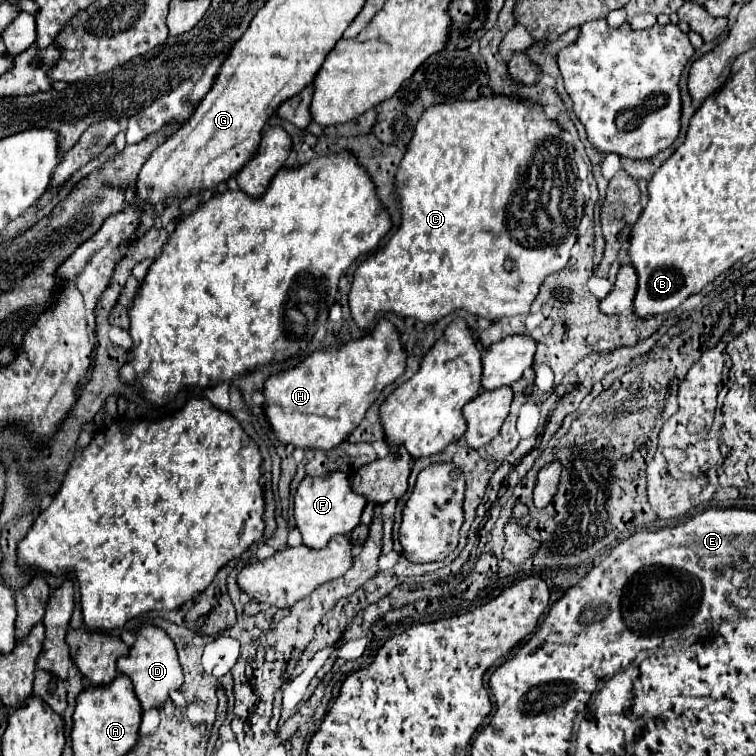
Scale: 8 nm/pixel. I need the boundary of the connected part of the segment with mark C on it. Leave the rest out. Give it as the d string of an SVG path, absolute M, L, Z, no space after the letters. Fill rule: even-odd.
M488 95L488 97L478 97L476 101L436 103L430 109L426 109L426 113L422 113L414 129L414 137L398 167L396 193L402 203L402 225L384 247L358 265L348 295L352 317L362 329L368 327L374 315L380 311L394 311L404 317L420 319L424 323L436 323L440 317L456 309L466 309L476 317L490 317L492 321L498 321L500 317L528 313L534 297L538 295L538 287L542 285L542 281L550 273L564 269L566 263L570 261L570 251L576 243L576 231L584 215L584 195L578 179L578 165L574 161L574 147L564 145L562 127L556 121L548 119L540 105L522 103L520 99L508 95Z

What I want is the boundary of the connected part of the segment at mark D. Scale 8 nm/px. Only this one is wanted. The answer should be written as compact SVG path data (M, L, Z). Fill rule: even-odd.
M144 625L136 633L136 643L130 647L130 653L126 657L118 659L118 671L132 679L136 697L140 699L144 711L150 707L164 705L170 699L170 693L178 691L184 681L174 643L170 641L170 637L164 629L158 629L154 625Z

